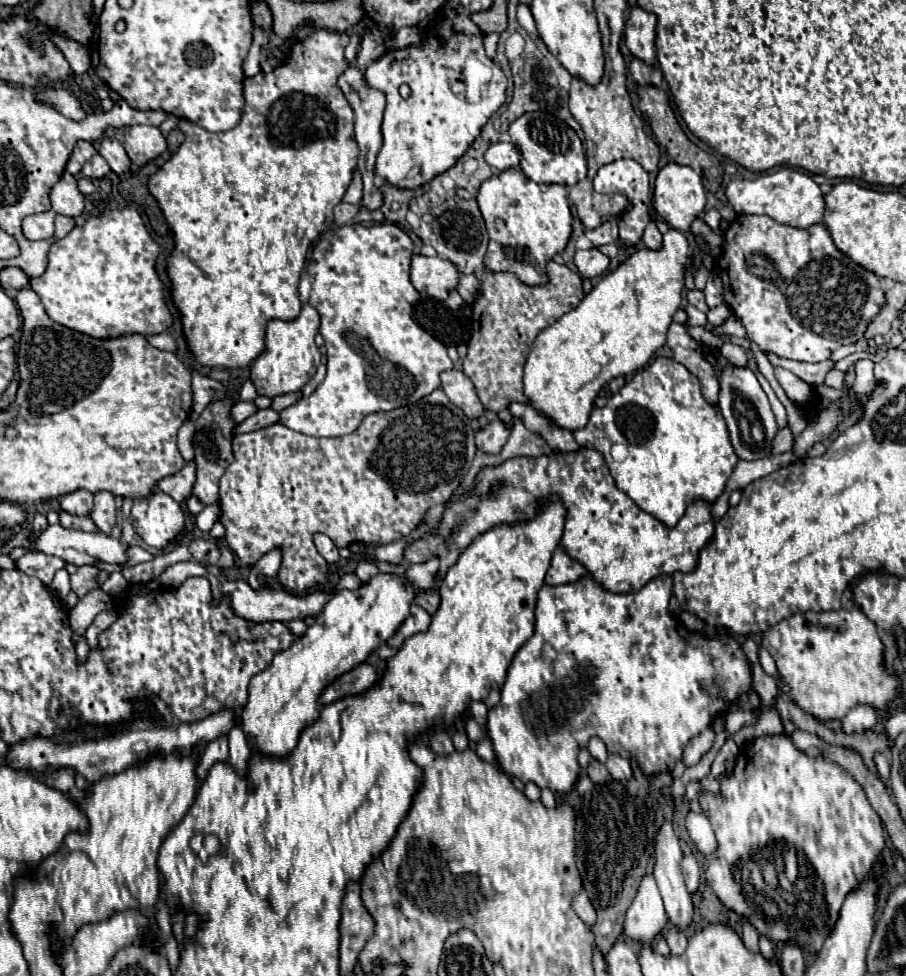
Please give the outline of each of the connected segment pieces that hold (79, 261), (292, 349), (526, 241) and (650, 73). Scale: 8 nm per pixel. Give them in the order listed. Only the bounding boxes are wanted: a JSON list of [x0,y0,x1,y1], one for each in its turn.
[[31,209,173,339],[251,305,321,397],[477,169,571,285],[629,57,663,87]]

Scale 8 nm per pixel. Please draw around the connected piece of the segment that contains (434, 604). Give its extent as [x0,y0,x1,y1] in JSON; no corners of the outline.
[415,589,441,615]

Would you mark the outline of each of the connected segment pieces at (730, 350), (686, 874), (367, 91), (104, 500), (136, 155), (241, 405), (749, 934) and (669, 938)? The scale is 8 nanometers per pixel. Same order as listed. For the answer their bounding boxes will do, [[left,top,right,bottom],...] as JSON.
[[720,342,747,366],[681,855,699,893],[339,67,385,211],[91,491,115,533],[124,125,167,172],[233,401,257,423],[743,923,759,953],[665,927,687,955]]

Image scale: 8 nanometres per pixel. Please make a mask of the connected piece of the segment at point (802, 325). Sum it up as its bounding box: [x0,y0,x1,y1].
[713,215,885,363]

